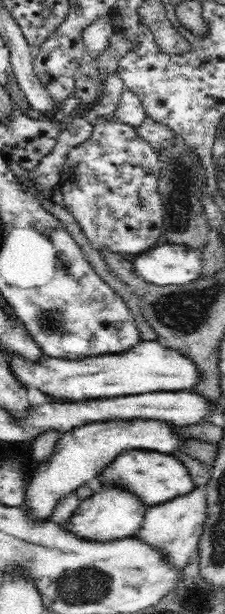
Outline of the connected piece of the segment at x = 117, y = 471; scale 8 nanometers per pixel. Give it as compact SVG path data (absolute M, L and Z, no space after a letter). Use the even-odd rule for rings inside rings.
M133 449L126 454L120 454L114 458L96 478L100 480L103 486L120 487L126 486L147 506L154 506L166 502L172 498L188 494L195 489L194 482L186 466L176 460L174 456L166 456L154 450Z

